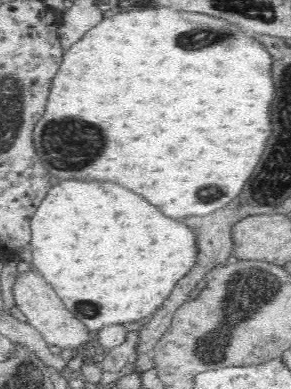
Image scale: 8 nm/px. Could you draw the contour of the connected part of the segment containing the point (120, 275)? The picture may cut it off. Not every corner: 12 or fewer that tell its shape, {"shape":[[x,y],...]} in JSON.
{"shape":[[53,178],[30,265],[92,333],[154,311],[191,229],[100,179]]}

